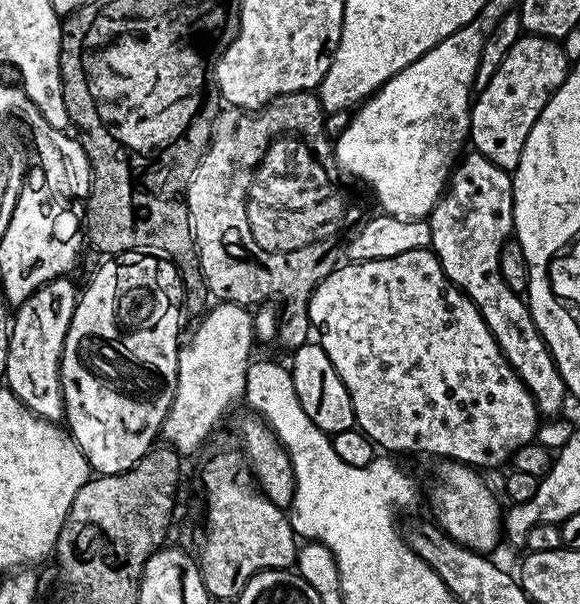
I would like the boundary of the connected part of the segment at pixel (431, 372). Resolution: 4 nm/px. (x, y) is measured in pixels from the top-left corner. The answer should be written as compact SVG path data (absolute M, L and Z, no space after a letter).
M412 249L412 253L400 253L400 257L384 257L380 261L363 263L346 261L343 264L343 267L342 264L335 266L328 277L319 281L310 294L308 310L311 328L316 329L324 353L328 353L328 361L332 361L336 373L340 373L340 381L344 381L348 389L357 430L363 431L381 450L383 447L386 450L383 452L386 453L427 451L430 455L439 455L439 460L465 463L475 469L498 467L502 462L506 463L526 443L535 442L537 435L534 434L538 431L540 416L529 389L503 357L500 345L496 345L496 337L492 337L488 325L484 325L484 317L480 317L480 309L476 309L472 300L444 273L433 250Z

